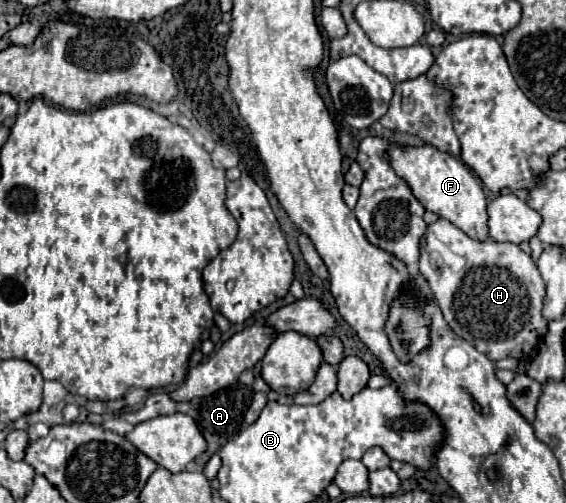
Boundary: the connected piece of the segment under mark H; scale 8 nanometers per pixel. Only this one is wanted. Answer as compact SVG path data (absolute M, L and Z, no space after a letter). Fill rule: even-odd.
M439 218L427 228L419 272L449 328L489 360L507 356L527 360L547 334L549 322L541 314L545 282L537 264L517 244L495 240L477 242L449 220Z

